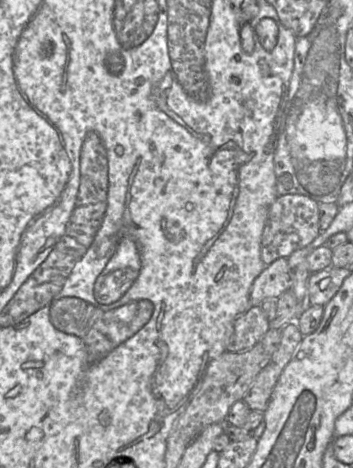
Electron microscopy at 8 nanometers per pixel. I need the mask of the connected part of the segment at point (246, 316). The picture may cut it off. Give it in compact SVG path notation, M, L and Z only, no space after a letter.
M251 304L234 322L227 351L242 352L254 347L268 332L269 319L260 304Z

